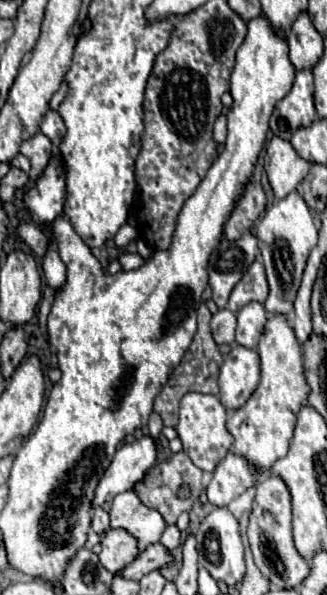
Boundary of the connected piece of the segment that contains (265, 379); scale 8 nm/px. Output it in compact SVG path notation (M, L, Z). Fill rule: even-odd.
M271 314L265 324L265 332L257 346L261 356L261 380L257 390L245 402L245 406L229 412L227 430L235 438L235 454L245 456L261 472L267 472L271 464L287 454L297 412L307 398L307 382L303 376L301 346L295 338L293 328L289 326L283 314Z

